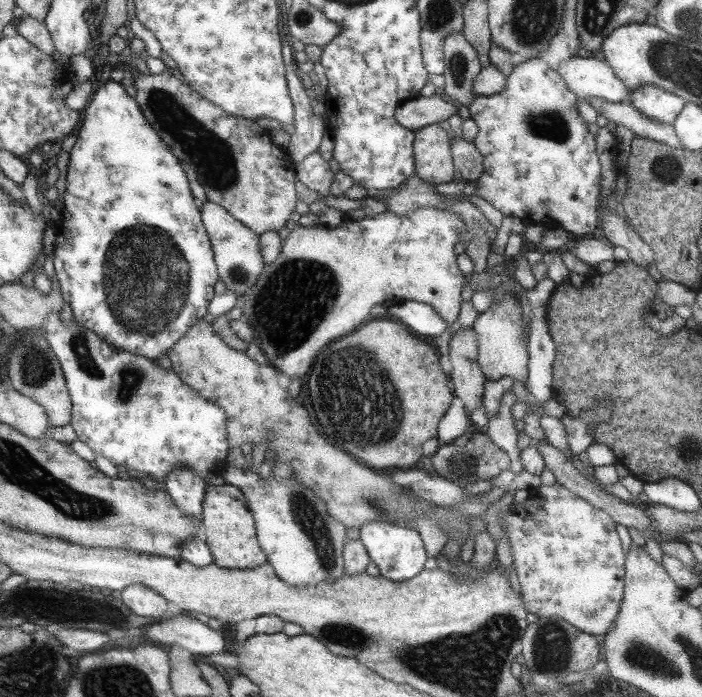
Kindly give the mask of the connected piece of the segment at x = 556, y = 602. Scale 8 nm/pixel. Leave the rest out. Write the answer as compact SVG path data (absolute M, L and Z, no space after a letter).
M559 483L541 485L535 492L535 498L527 497L523 502L511 499L507 508L498 514L498 521L505 530L509 544L525 610L538 618L557 616L585 634L602 637L609 624L616 620L619 596L624 594L623 548L615 532L615 521L605 511L589 504Z

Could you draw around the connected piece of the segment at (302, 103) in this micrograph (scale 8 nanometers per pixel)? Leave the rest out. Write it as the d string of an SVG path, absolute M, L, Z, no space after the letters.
M288 62L285 78L287 78L288 95L292 100L294 121L286 149L293 162L299 162L307 154L317 150L323 138L324 126L319 119L320 116L313 113L309 105L309 98L305 93L306 89L295 73L295 66Z

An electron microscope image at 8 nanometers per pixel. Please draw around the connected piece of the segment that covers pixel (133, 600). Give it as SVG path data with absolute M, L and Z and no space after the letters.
M132 584L120 591L121 602L137 616L162 618L166 600L142 584Z

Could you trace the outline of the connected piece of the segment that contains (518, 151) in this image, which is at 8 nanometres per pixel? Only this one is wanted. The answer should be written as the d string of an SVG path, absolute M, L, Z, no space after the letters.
M541 59L525 60L523 63L513 67L513 71L506 76L505 88L499 94L474 98L472 104L467 106L470 117L475 121L478 128L472 143L483 157L482 173L475 181L477 184L475 196L487 201L493 208L499 210L502 215L517 216L526 227L535 225L543 229L561 228L571 238L579 234L587 234L587 232L593 233L597 226L597 213L595 211L598 205L597 198L599 194L599 180L601 178L601 164L599 155L595 154L593 136L587 132L585 122L579 118L579 114L575 110L575 104L577 104L576 94L566 85L564 78L557 71L551 70Z

